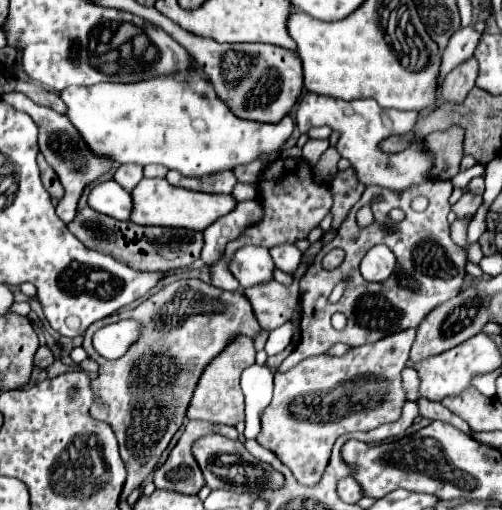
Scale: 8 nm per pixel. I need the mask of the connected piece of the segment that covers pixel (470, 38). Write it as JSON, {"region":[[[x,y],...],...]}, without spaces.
{"region":[[[467,26],[467,28],[461,28],[457,30],[451,40],[449,40],[449,46],[445,48],[443,52],[443,60],[441,60],[441,70],[439,70],[439,89],[441,89],[443,78],[447,72],[451,72],[451,68],[455,68],[457,64],[461,64],[463,60],[471,58],[477,44],[479,44],[479,38],[481,34],[473,28],[473,26]]]}

